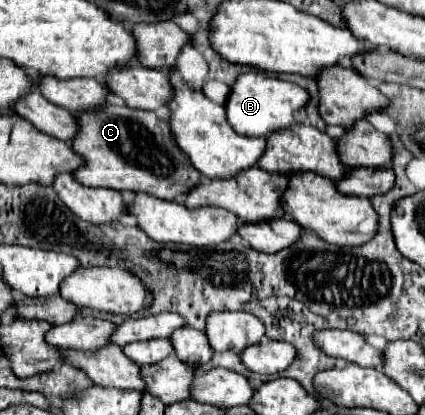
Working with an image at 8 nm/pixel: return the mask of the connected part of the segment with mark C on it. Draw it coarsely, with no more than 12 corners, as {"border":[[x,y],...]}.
{"border":[[105,105],[71,147],[87,187],[175,201],[201,183],[169,123]]}

